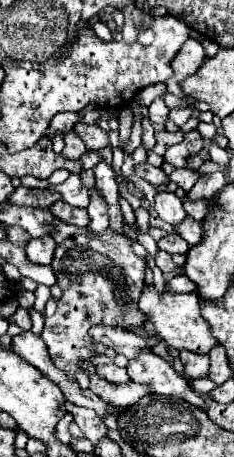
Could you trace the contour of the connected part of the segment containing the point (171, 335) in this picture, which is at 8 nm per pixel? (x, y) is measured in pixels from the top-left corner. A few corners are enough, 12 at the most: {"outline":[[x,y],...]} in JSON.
{"outline":[[144,284],[138,308],[170,348],[216,344],[198,294]]}

